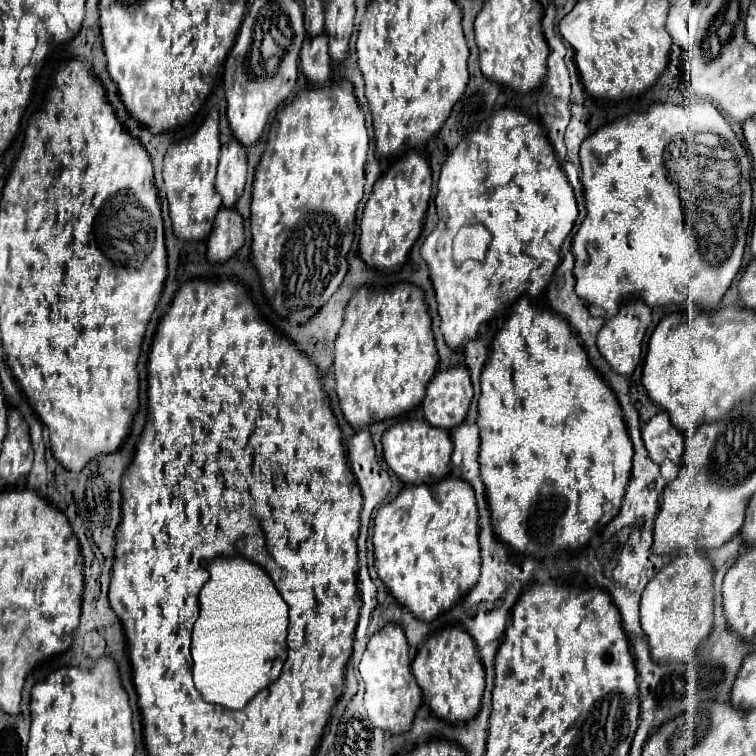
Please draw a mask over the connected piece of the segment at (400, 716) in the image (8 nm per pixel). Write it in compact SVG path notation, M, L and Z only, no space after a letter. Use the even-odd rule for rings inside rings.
M388 624L384 630L380 630L370 638L368 648L360 662L360 674L366 684L364 702L372 724L390 734L408 732L412 728L414 714L422 704L422 692L414 674L410 672L408 642L400 626Z

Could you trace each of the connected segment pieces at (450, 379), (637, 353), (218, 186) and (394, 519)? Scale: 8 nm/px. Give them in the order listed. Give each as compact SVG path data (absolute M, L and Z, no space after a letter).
M466 366L440 370L428 384L422 402L424 416L436 428L452 430L466 420L474 390Z
M628 302L626 306L620 308L620 312L614 316L614 318L608 318L604 328L602 328L602 334L597 335L596 346L600 350L600 354L604 356L604 360L612 366L614 372L618 374L632 374L636 364L640 362L640 356L642 356L642 340L644 340L644 334L646 334L646 328L650 324L650 308L642 302Z
M230 140L222 148L220 164L218 164L218 174L214 182L214 190L222 196L222 206L232 208L238 198L244 192L244 182L246 182L246 150L238 140Z
M448 476L434 488L428 484L410 484L388 504L384 504L374 520L374 558L378 576L396 598L398 604L408 608L418 620L432 622L442 612L450 610L462 600L480 578L480 546L478 546L478 508L474 490L462 478Z

